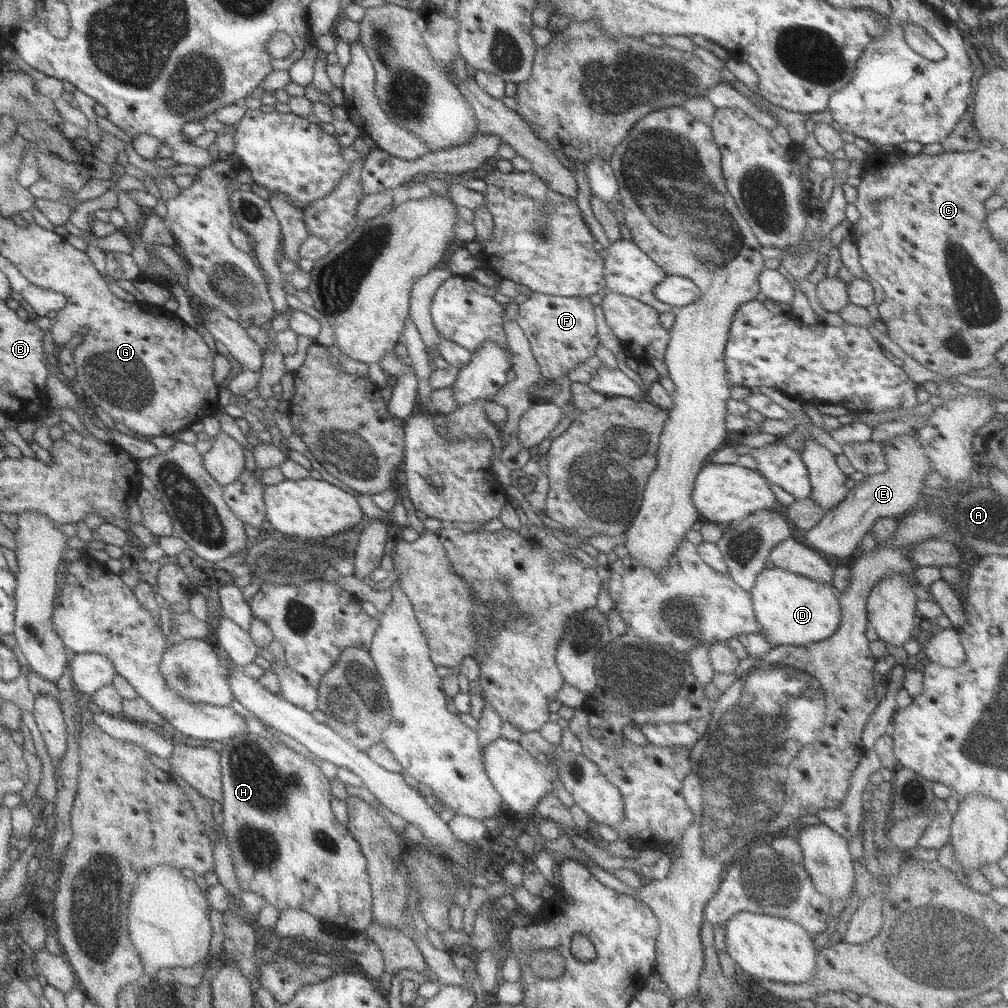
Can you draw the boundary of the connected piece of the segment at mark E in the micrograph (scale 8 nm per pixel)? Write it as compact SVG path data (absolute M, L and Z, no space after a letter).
M915 432L897 435L881 442L887 465L885 472L861 479L855 487L848 489L847 496L837 506L825 511L824 515L805 531L803 542L809 548L821 554L845 558L852 554L852 550L860 544L861 538L878 518L899 519L915 508L919 502L920 490L925 486L924 476L931 474L931 470L927 457L913 434Z

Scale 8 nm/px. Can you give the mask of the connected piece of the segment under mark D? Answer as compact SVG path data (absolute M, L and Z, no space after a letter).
M779 568L764 569L749 590L752 613L762 637L774 646L807 646L827 638L837 628L840 608L837 591Z

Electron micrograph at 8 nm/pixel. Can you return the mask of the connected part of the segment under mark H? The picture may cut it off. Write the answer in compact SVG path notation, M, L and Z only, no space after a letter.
M249 734L241 736L251 736L251 738L233 737L227 742L223 742L223 748L219 752L221 756L219 760L220 770L220 786L221 786L221 814L223 815L223 822L220 828L227 846L230 850L231 864L233 872L237 881L237 887L242 892L251 892L261 897L265 904L275 908L281 912L285 909L301 910L307 914L314 916L321 922L321 932L336 936L339 939L345 937L347 934L364 934L364 928L367 928L372 923L370 885L368 884L368 874L366 871L366 860L360 851L360 846L353 840L347 829L344 829L338 824L330 810L330 781L320 772L318 766L313 764L311 760L306 759L293 750L282 746L275 746L275 743L270 738L261 738Z

